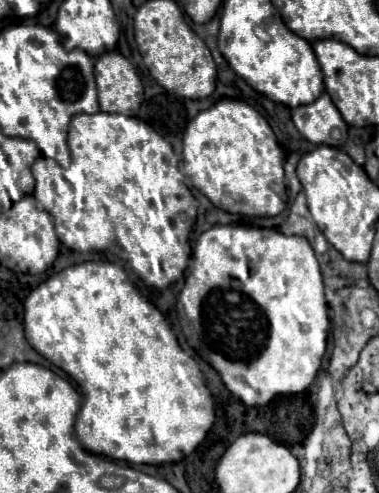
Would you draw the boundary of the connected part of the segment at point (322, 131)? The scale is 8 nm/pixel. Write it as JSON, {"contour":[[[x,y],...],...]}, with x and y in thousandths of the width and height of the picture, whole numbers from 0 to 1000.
{"contour":[[[858,187],[831,207],[784,215],[773,223],[773,247],[784,264],[826,292],[894,296],[916,282],[916,252]]]}

